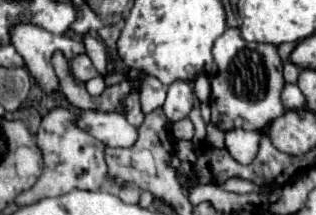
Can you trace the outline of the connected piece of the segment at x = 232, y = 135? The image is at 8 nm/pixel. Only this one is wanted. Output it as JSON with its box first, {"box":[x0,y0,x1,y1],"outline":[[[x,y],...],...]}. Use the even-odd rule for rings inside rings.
{"box":[225,129,261,165],"outline":[[[231,129],[225,133],[225,149],[235,161],[239,161],[241,165],[249,165],[259,149],[259,133],[261,131]]]}

